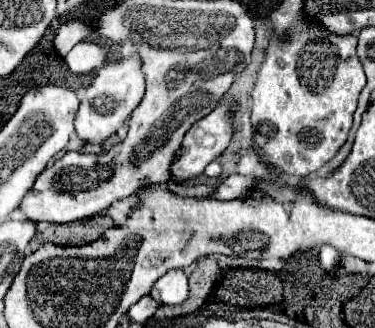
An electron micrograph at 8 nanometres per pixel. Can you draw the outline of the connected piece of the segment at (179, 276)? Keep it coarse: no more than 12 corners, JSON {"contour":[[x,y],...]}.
{"contour":[[181,269],[167,271],[151,289],[159,305],[181,305],[189,297]]}

